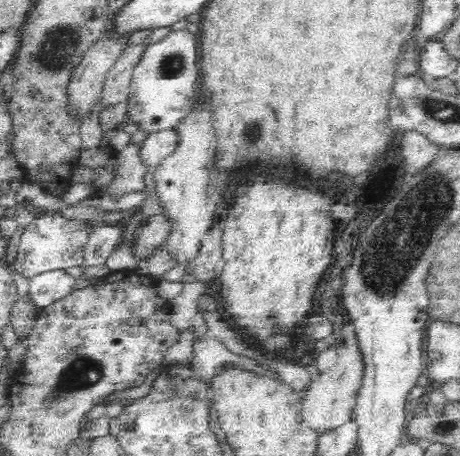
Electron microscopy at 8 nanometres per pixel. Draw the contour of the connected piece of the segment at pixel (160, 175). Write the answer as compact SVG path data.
M196 104L176 128L180 135L180 146L152 170L155 183L157 183L156 196L160 199L165 216L171 225L164 245L167 246L167 251L173 258L173 267L163 275L163 279L156 279L158 281L183 282L182 279L187 275L189 264L198 258L203 238L213 227L212 223L215 223L213 212L207 209L205 202L210 174L208 166L217 147L215 134L211 130L209 121L211 121L211 112L207 108L199 110Z

